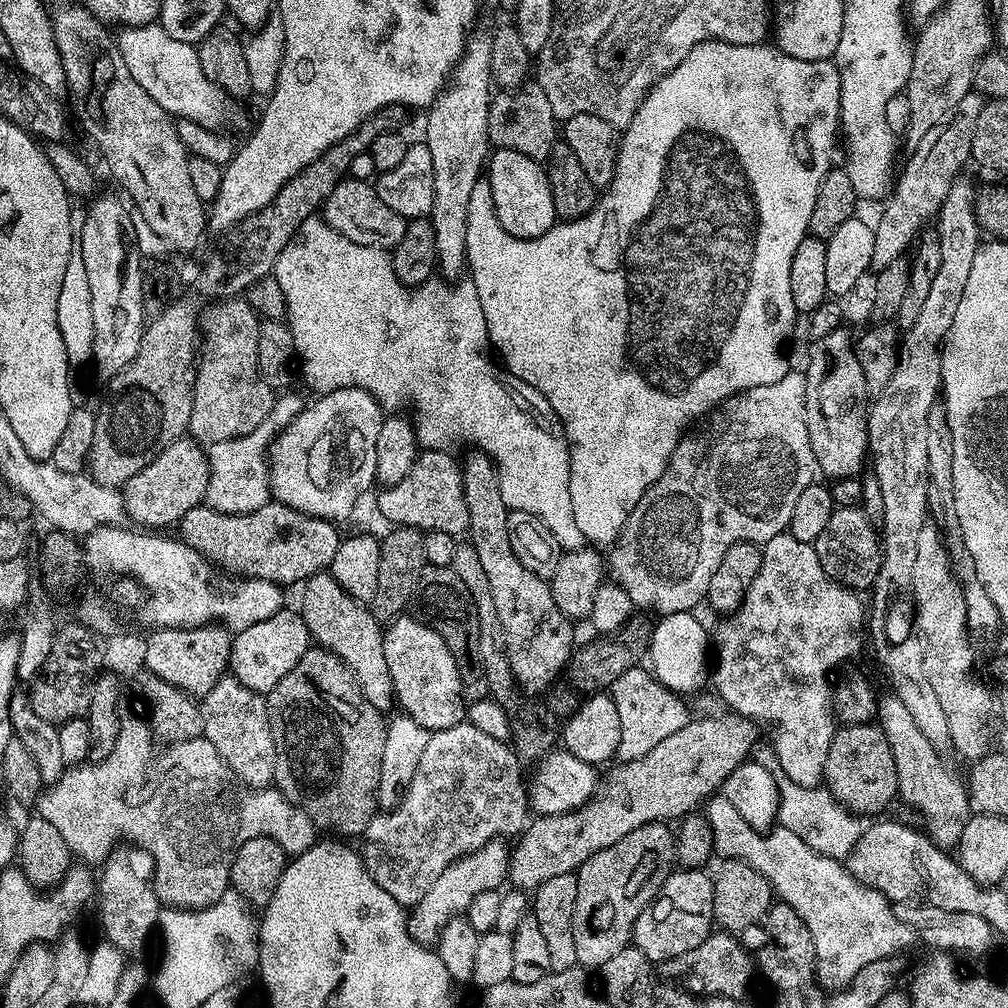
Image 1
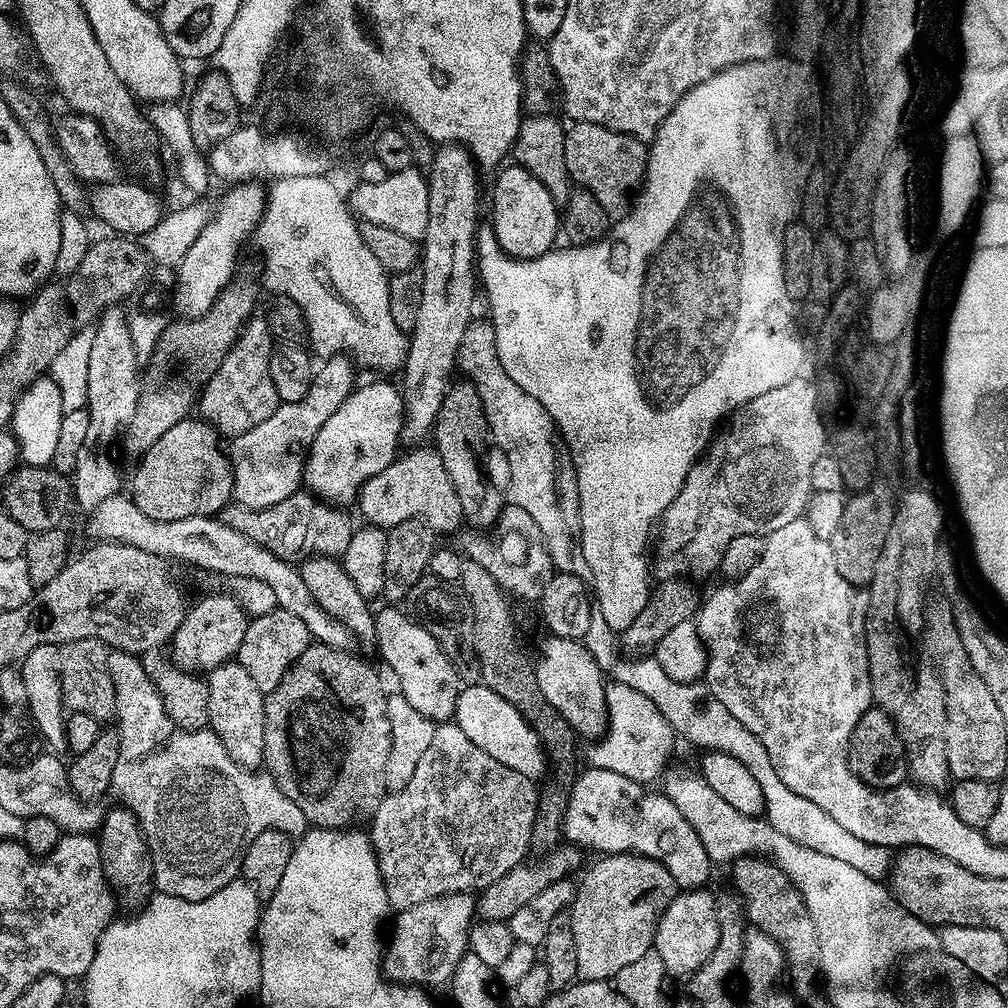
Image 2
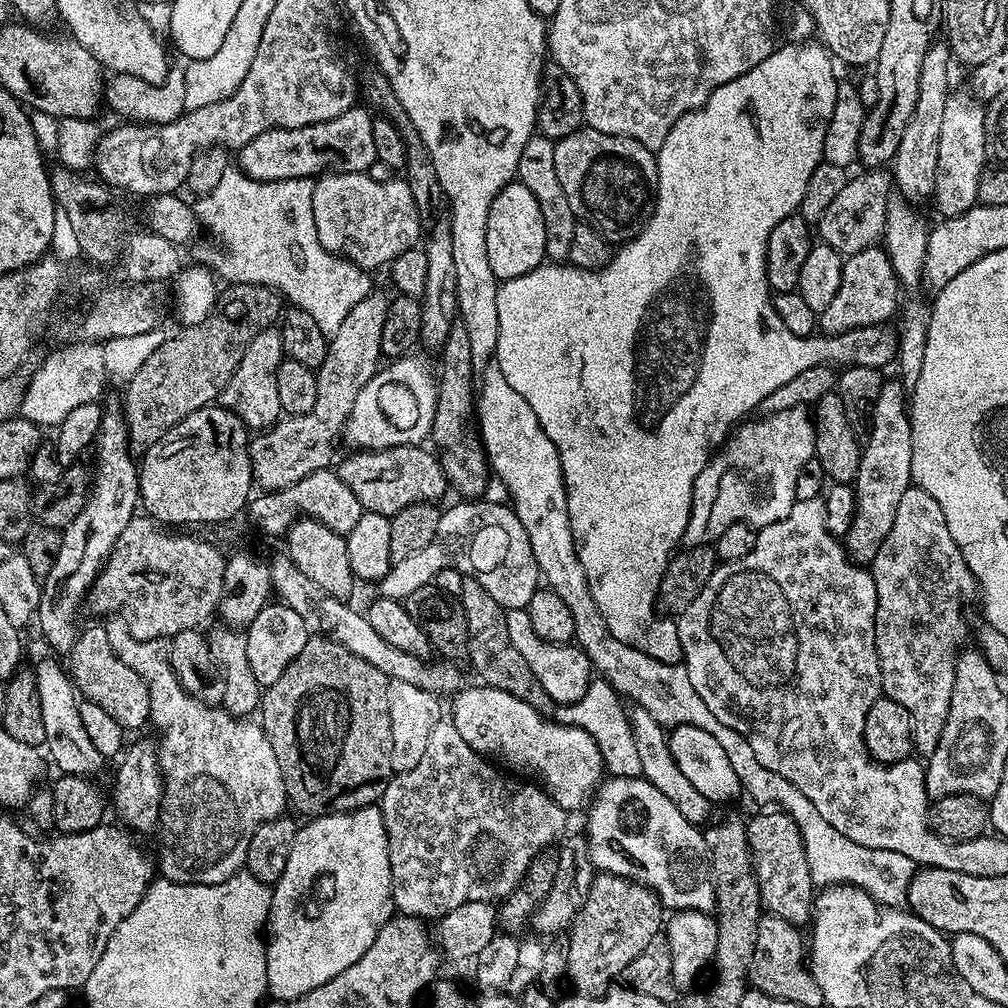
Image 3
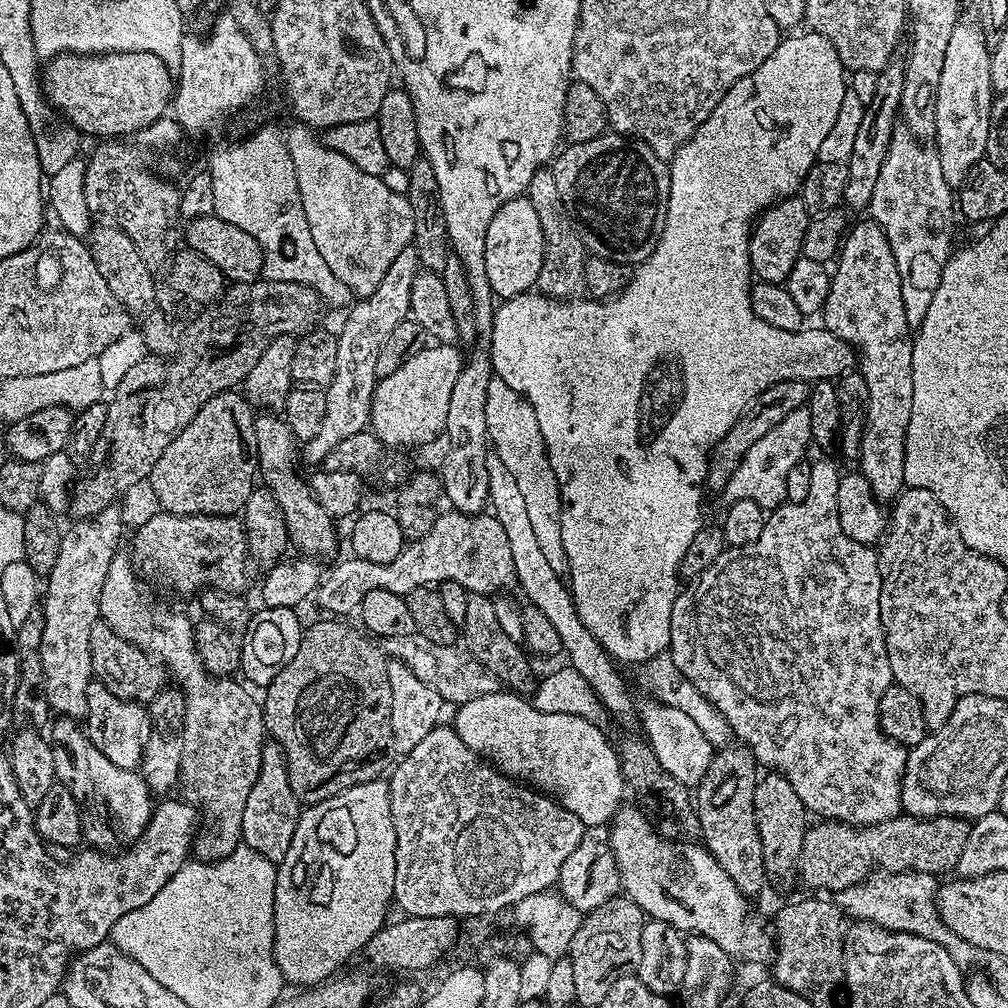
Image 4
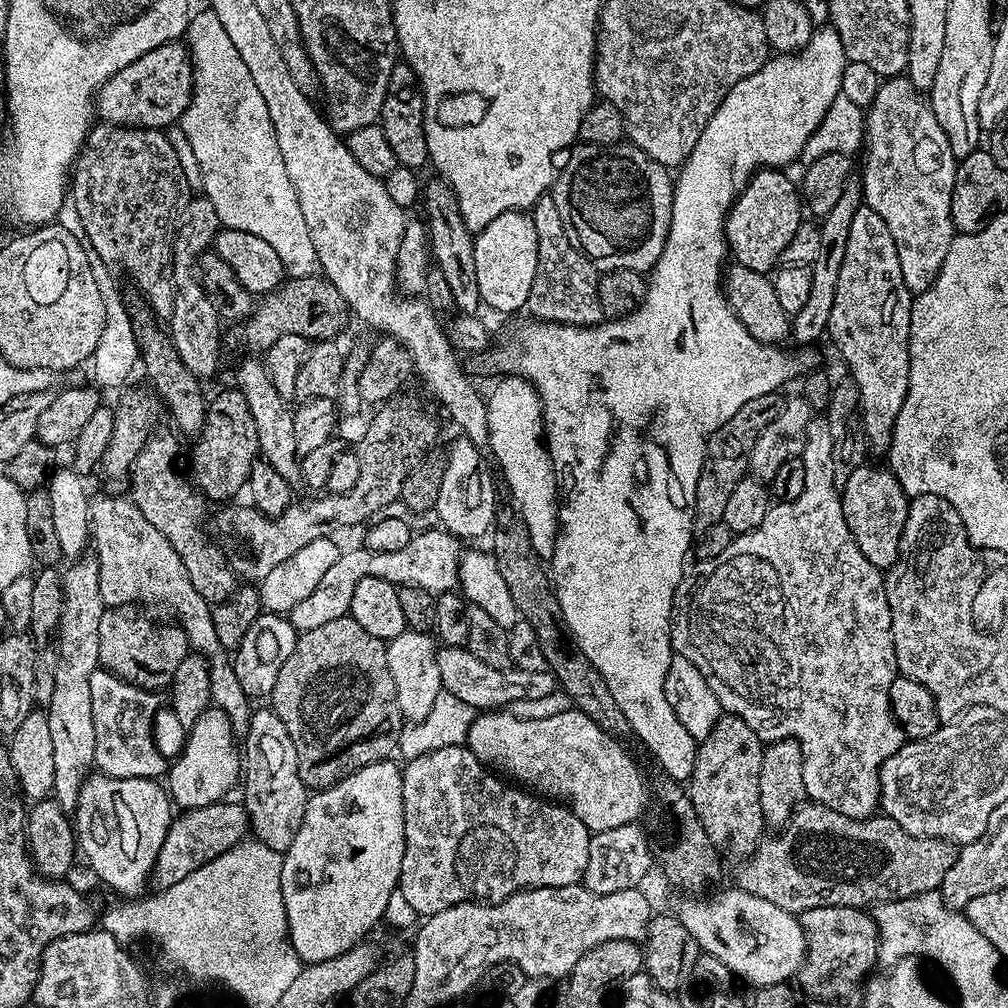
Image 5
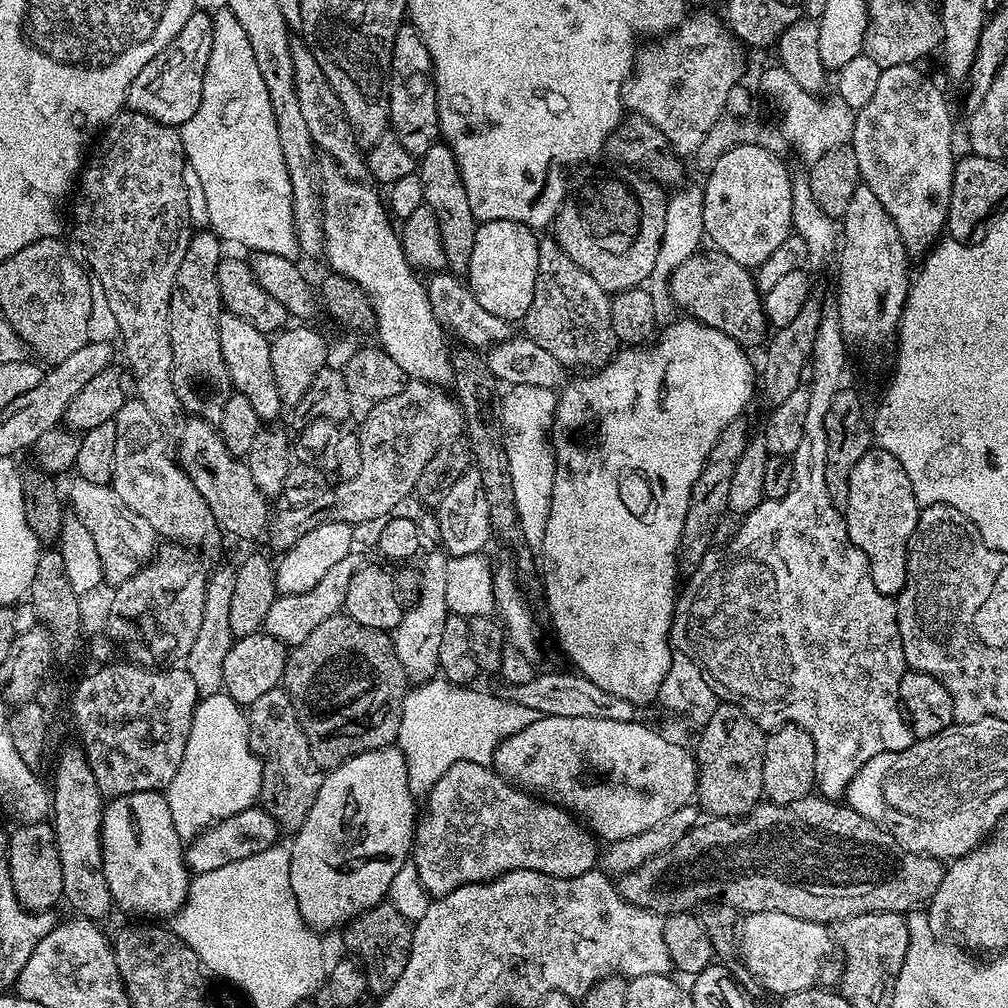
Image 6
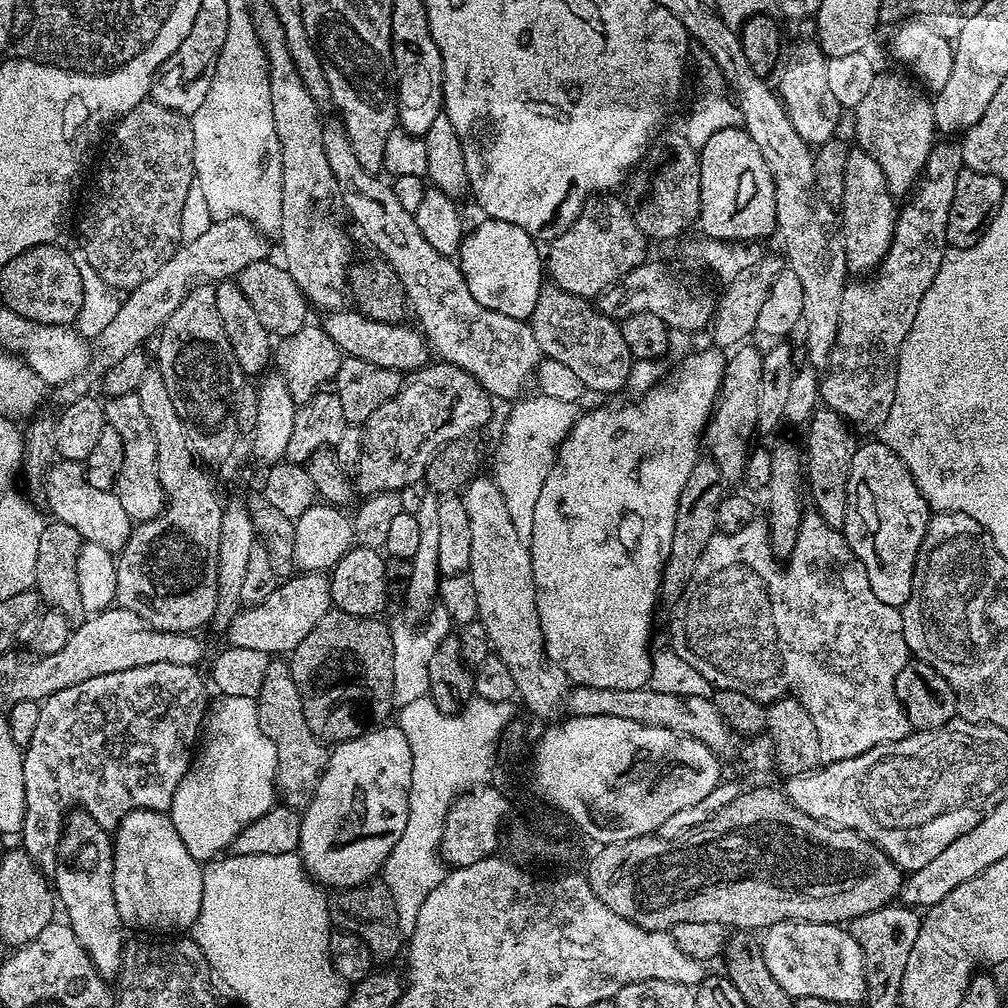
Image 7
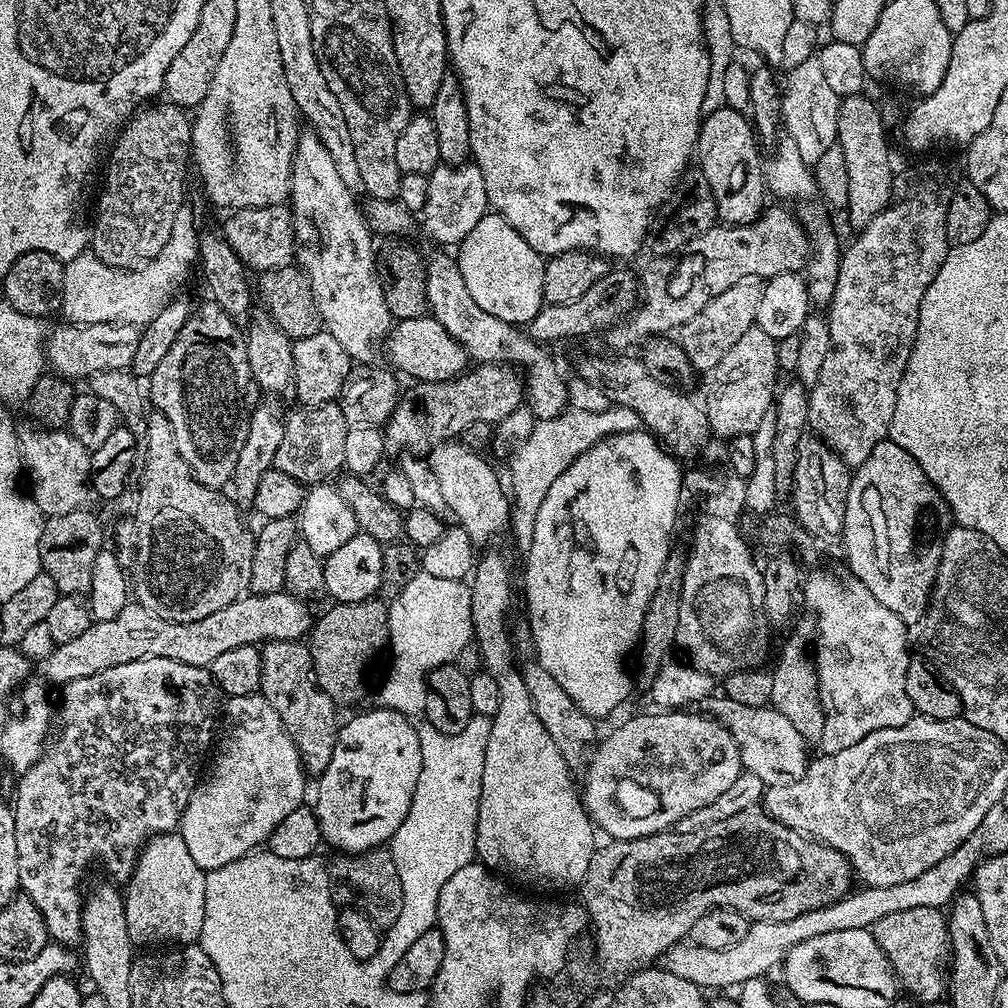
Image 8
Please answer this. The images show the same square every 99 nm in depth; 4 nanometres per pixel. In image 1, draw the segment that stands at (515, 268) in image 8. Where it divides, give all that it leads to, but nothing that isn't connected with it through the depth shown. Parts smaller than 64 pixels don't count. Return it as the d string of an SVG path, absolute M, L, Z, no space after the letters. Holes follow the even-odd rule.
M497 148L486 164L486 179L496 208L496 221L517 240L533 240L546 234L557 223L552 191L545 165L518 154L518 150Z

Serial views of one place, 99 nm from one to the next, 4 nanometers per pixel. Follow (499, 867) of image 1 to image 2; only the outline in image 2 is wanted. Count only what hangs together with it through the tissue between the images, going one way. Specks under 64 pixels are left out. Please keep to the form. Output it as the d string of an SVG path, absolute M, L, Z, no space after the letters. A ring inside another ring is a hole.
M452 892L449 896L439 896L433 900L423 900L414 906L397 911L396 925L392 928L392 941L387 941L382 956L382 972L389 981L409 986L447 985L454 970L468 946L468 930L478 912L478 900L467 892Z

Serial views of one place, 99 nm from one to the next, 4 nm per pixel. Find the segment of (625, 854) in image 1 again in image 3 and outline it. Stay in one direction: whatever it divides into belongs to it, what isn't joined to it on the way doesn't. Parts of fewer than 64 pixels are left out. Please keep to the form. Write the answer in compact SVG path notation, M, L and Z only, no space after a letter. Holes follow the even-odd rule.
M600 872L592 880L590 894L570 925L568 938L568 980L581 996L601 995L613 983L615 978L623 977L626 966L646 949L647 943L662 932L662 905L652 889L644 884L636 884L621 876L609 872Z

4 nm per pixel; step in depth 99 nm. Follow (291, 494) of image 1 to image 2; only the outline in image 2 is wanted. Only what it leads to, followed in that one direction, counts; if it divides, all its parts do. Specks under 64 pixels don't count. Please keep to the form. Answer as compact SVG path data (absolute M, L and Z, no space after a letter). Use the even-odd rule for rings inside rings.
M386 382L359 385L326 420L312 439L305 460L303 483L313 495L337 506L346 506L362 485L392 464L398 454L403 409L399 389Z

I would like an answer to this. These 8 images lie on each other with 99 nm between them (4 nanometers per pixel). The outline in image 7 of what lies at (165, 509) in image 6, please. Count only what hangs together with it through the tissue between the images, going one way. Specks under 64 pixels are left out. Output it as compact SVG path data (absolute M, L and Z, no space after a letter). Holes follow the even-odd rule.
M134 392L113 396L103 401L104 418L107 427L118 430L118 438L122 438L122 470L118 470L114 489L118 502L122 502L122 510L134 522L153 520L166 507L164 487L158 478L156 451L158 442L154 442L154 430L150 426L150 418L142 410L142 401Z

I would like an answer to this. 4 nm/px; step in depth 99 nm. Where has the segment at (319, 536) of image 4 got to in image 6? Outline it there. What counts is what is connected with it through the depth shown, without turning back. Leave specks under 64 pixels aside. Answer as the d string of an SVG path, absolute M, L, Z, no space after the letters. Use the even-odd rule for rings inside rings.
M225 311L219 322L219 341L222 358L229 370L231 387L242 398L250 398L250 406L254 406L254 414L258 414L261 422L276 422L280 412L285 411L282 398L278 398L278 385L274 382L274 369L270 363L269 333L258 330L258 326L250 326L246 318L238 318L238 314Z

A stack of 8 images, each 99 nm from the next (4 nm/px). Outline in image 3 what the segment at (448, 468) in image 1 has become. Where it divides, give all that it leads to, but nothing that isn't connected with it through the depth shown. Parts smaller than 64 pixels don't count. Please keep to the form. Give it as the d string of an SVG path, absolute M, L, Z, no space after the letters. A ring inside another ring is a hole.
M410 444L376 451L352 450L340 465L335 465L334 470L342 482L354 490L354 498L362 502L364 511L391 518L398 514L398 510L406 510L406 506L440 502L444 491L449 491L450 485L444 477L437 453L427 452L425 448Z

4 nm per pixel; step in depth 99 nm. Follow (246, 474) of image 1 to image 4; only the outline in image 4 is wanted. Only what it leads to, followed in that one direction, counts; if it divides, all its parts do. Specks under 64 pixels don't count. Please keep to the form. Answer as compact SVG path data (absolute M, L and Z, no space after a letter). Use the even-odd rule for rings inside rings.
M411 246L404 248L402 254L398 254L398 258L394 258L394 262L390 262L382 282L378 282L378 290L374 290L374 294L357 299L355 301L356 305L353 303L347 309L347 311L349 310L348 317L345 318L344 325L338 328L336 338L338 342L338 358L334 361L332 381L324 389L326 394L326 418L322 422L320 429L307 440L302 448L303 459L305 456L310 463L316 464L312 466L321 465L326 454L330 454L330 450L334 450L334 446L338 446L338 442L342 442L342 438L350 438L350 434L358 434L369 427L372 395L375 392L378 381L376 375L378 350L382 350L382 342L386 342L386 334L390 334L390 330L394 330L394 326L398 326L398 322L409 319L410 286L414 286L414 278L419 271L421 271L420 258L416 253L416 249Z

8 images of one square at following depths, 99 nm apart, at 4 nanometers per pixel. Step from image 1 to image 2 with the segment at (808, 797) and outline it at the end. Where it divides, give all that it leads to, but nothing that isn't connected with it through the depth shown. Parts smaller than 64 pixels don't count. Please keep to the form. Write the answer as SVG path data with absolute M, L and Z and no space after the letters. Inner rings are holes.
M598 614L593 615L583 644L593 655L601 671L613 681L624 683L650 698L681 741L689 740L690 743L697 744L700 750L725 752L730 754L730 758L738 758L738 762L742 762L742 766L750 770L750 774L761 787L763 815L770 826L774 826L774 830L782 830L786 838L794 838L794 842L808 846L818 854L839 858L849 866L862 870L862 874L867 876L884 878L889 875L889 849L862 842L862 838L854 838L854 834L850 834L843 826L838 826L838 822L834 822L834 818L830 818L826 810L814 806L814 802L802 798L802 794L794 794L794 790L790 790L790 786L786 786L786 782L778 778L766 754L766 746L762 746L762 742L758 742L758 738L754 738L754 734L750 734L750 730L746 730L746 726L742 726L742 722L738 722L738 718L734 718L734 714L730 714L730 710L726 710L726 706L722 706L722 702L718 702L718 698L714 698L703 683L670 678L670 674L666 674L666 670L662 670L660 663L652 656L629 658L622 654L617 640L617 635L610 626L606 626L604 619Z

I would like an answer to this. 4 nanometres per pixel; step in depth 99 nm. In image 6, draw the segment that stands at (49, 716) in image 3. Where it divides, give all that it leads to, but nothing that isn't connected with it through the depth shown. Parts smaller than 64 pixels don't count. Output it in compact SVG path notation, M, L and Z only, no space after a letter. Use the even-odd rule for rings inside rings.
M136 792L133 796L111 797L104 805L100 841L106 886L110 886L113 905L124 912L133 912L136 918L175 917L188 897L190 873L185 845L178 830L174 830L174 818L170 818L167 795L164 792Z

